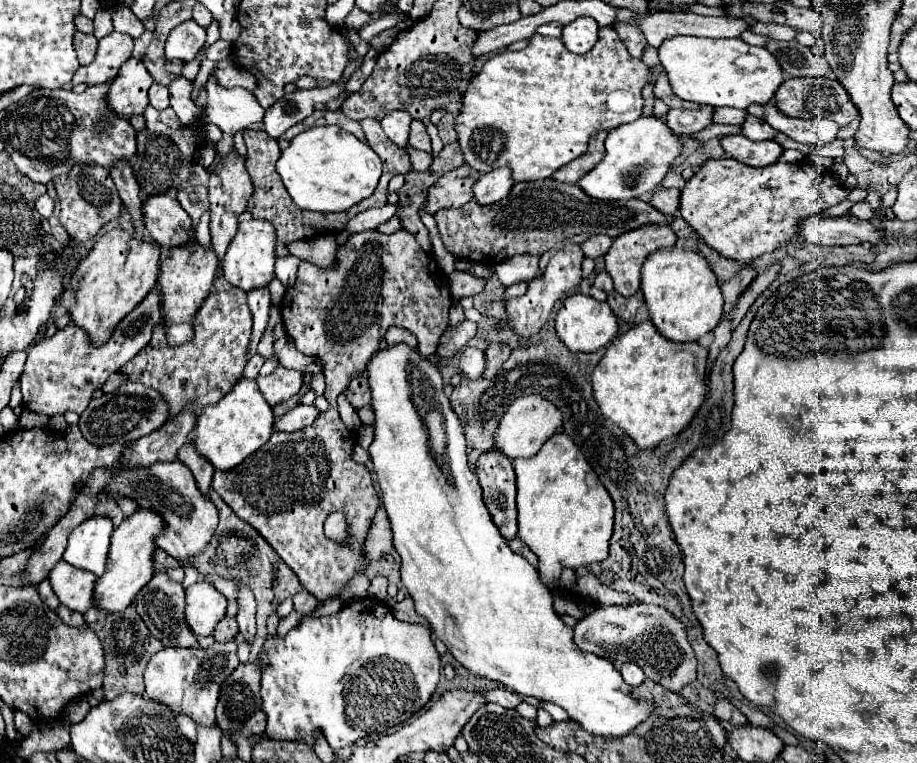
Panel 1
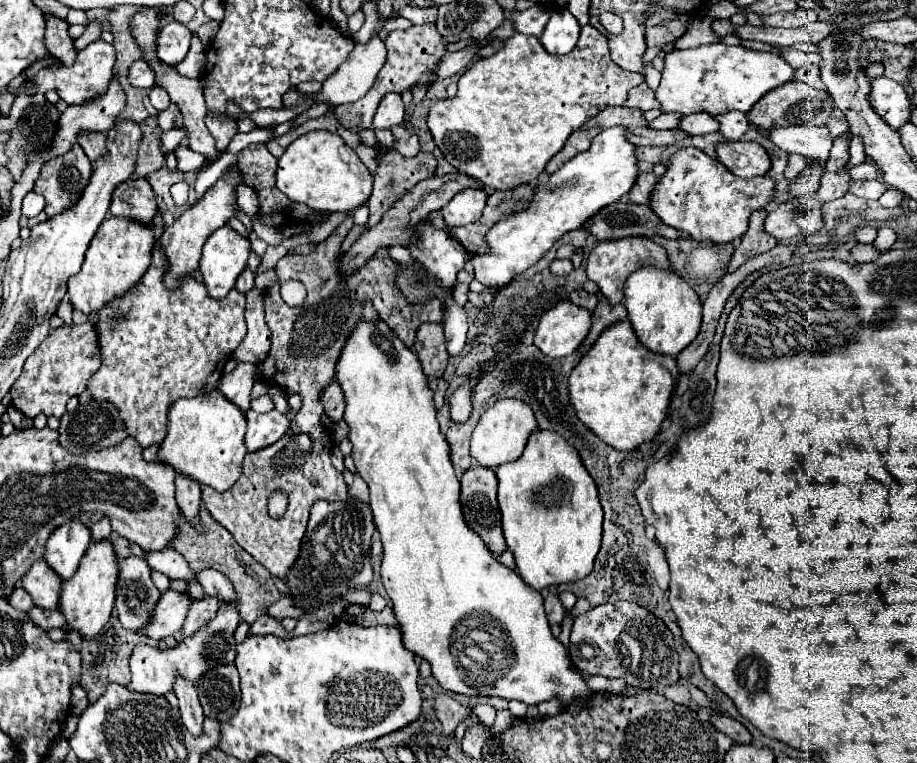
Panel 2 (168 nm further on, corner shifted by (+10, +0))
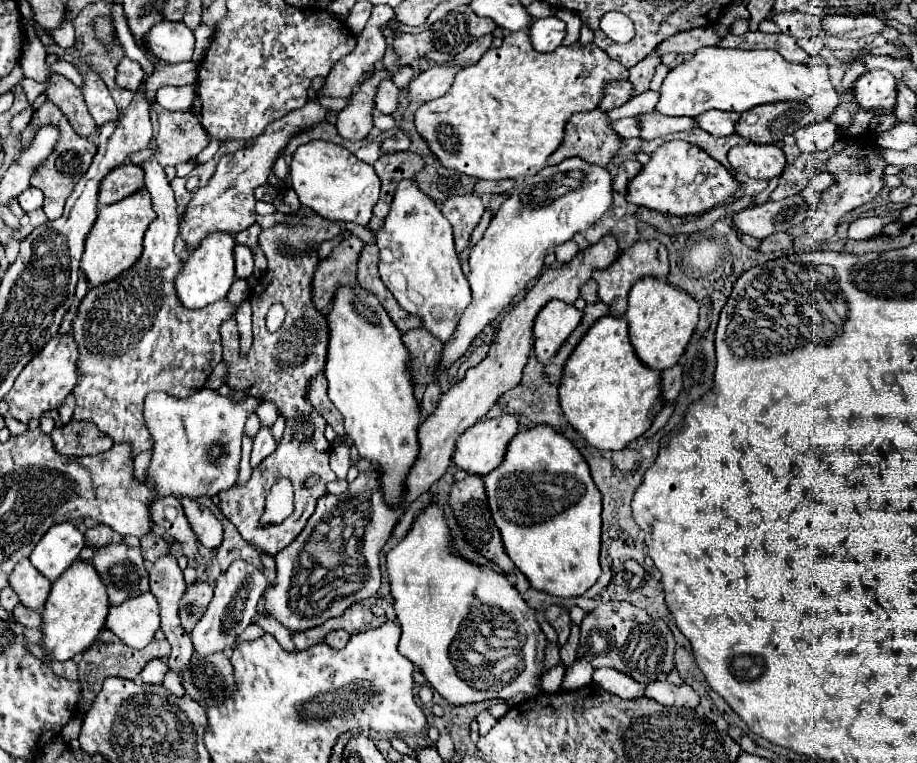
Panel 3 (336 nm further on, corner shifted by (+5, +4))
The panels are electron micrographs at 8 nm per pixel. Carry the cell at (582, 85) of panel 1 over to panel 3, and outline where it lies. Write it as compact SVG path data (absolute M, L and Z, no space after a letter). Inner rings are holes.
M517 31L509 33L501 47L489 49L475 65L461 69L443 97L423 103L415 113L415 127L439 161L449 169L493 181L533 177L547 167L549 155L561 145L565 121L577 111L595 109L601 103L605 85L619 79L629 79L629 71L591 43L581 45L577 41L569 47L559 47L553 53L539 53L531 47L529 33Z

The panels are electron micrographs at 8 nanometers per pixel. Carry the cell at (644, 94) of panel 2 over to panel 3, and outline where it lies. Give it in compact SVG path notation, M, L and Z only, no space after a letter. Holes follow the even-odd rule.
M613 81L605 89L605 97L599 103L599 109L607 109L609 111L609 109L615 109L615 107L621 107L631 97L633 97L633 85L629 85L629 81Z

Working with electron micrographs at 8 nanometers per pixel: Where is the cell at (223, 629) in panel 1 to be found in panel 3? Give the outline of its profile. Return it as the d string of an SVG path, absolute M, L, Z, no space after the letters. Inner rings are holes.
M197 581L191 587L187 587L187 591L179 603L179 617L181 617L183 629L187 633L193 631L193 627L197 625L197 621L205 613L211 597L213 597L213 589L209 587L207 581Z

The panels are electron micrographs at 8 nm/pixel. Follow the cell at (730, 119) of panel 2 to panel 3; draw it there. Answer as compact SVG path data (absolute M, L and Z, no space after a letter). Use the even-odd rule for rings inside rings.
M709 111L697 117L697 123L701 129L709 131L711 135L725 137L735 133L735 125L739 121L739 113L725 113L725 111Z

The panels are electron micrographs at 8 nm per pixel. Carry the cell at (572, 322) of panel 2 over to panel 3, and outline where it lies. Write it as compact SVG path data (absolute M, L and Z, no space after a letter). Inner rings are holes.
M559 299L549 301L549 305L541 309L533 327L535 333L533 349L541 363L547 363L553 357L553 353L561 349L561 345L567 341L573 329L577 329L577 325L581 323L581 317L583 313L577 307L567 305Z

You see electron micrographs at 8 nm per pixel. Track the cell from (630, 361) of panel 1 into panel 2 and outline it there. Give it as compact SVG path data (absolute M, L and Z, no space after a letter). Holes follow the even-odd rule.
M618 321L610 329L604 329L604 333L596 339L596 343L590 347L590 351L580 359L580 363L572 369L568 377L568 397L570 403L578 415L578 419L606 445L618 449L618 451L632 451L640 443L650 441L658 429L664 417L668 415L670 397L676 385L678 369L674 357L664 357L658 353L648 351L634 335L630 321Z

